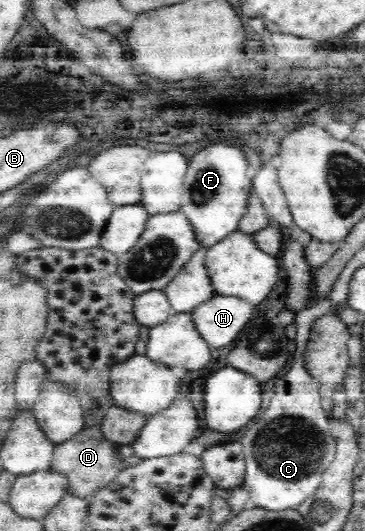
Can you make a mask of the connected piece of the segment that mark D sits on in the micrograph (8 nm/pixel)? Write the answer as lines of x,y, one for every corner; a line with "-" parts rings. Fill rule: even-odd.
98,426
86,427
67,441
55,445
50,469
68,477
68,494
88,499
98,489
108,486
123,469
124,456
118,451
119,448
120,445
103,436

